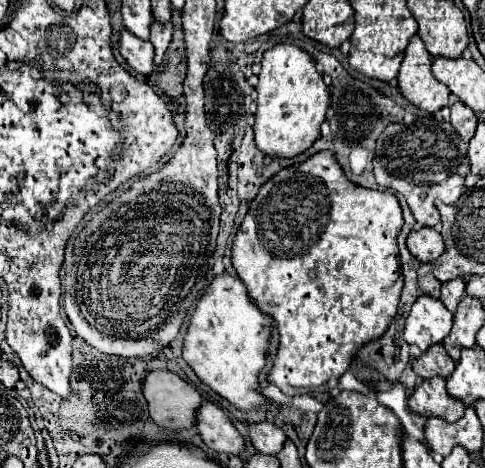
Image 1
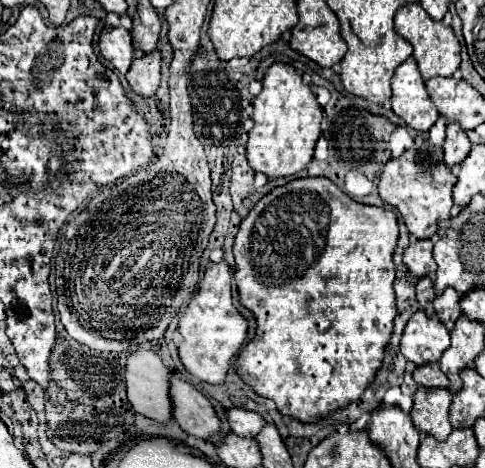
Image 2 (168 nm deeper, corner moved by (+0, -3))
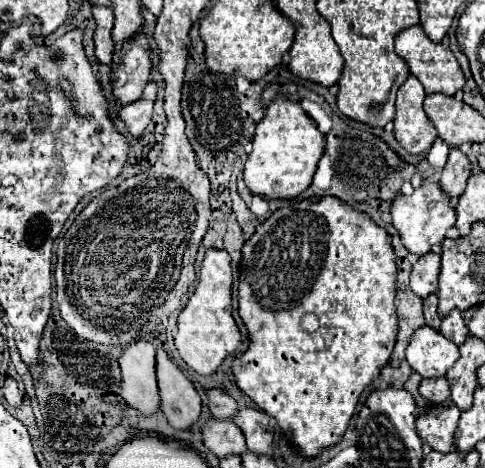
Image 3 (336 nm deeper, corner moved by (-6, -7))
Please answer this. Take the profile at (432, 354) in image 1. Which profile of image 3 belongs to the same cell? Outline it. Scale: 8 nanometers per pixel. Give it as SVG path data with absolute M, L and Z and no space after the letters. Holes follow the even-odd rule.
M432 377L432 379L422 379L420 383L420 395L430 401L432 405L440 405L450 399L450 387L446 377Z

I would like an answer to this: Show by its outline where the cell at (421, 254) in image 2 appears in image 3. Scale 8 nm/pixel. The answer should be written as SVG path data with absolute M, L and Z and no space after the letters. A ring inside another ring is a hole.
M428 251L426 255L418 257L410 273L410 289L418 297L426 297L438 291L438 275L440 275L440 255Z

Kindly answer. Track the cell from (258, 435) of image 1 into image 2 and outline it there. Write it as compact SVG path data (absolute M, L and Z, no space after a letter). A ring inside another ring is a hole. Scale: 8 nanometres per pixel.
M230 407L226 409L226 419L230 423L230 429L238 435L248 435L248 437L256 437L256 433L266 425L266 421L254 413L254 411L246 411L242 407Z

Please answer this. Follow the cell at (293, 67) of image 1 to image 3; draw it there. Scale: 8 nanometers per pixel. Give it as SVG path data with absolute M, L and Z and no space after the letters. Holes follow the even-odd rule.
M278 93L256 125L252 153L244 165L244 181L252 193L264 195L266 199L294 199L312 183L322 153L324 135L318 131L318 125L302 109L300 101L292 101L288 95Z

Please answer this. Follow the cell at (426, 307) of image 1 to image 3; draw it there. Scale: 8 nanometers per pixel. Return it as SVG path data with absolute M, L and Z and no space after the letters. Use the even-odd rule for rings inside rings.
M428 325L416 329L406 347L406 361L422 377L442 377L458 359L458 345Z

